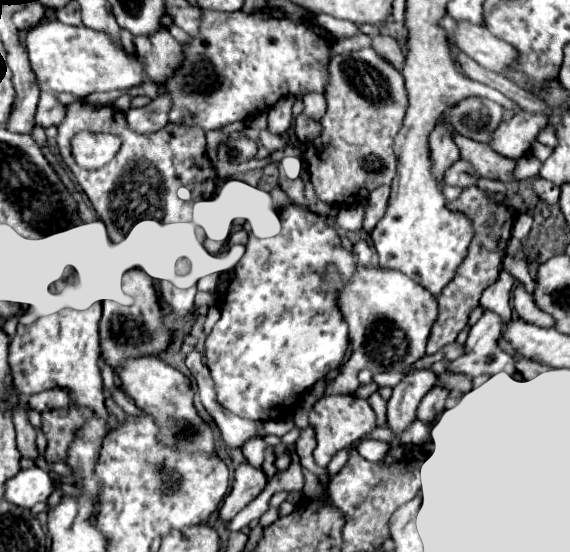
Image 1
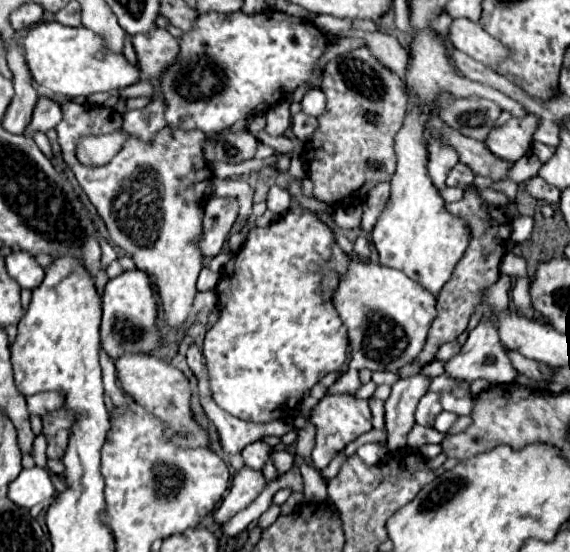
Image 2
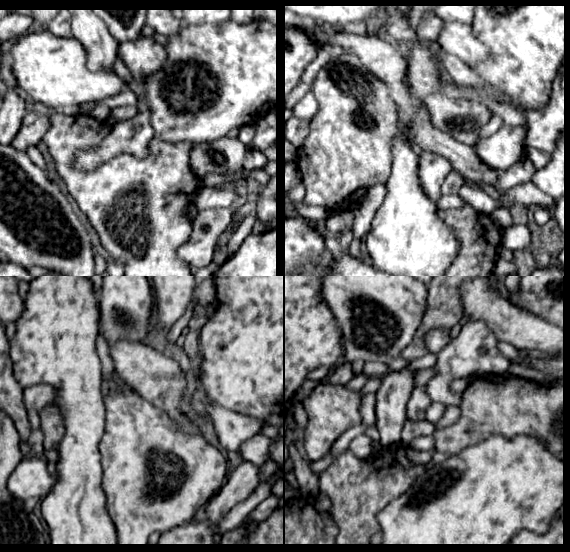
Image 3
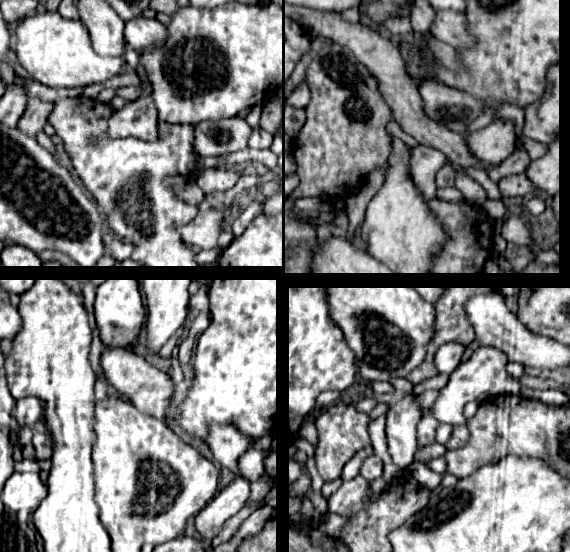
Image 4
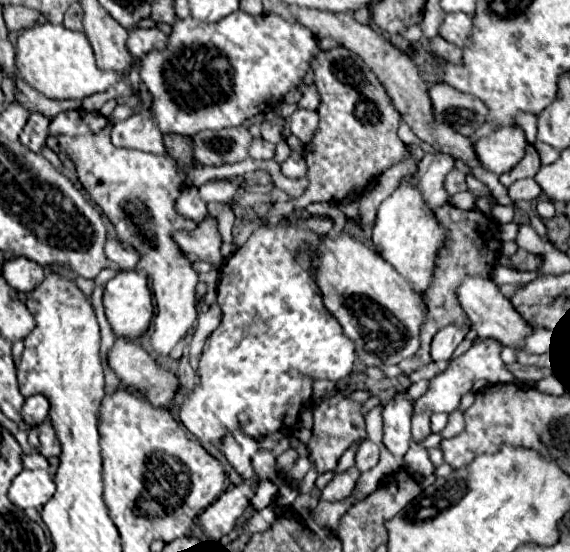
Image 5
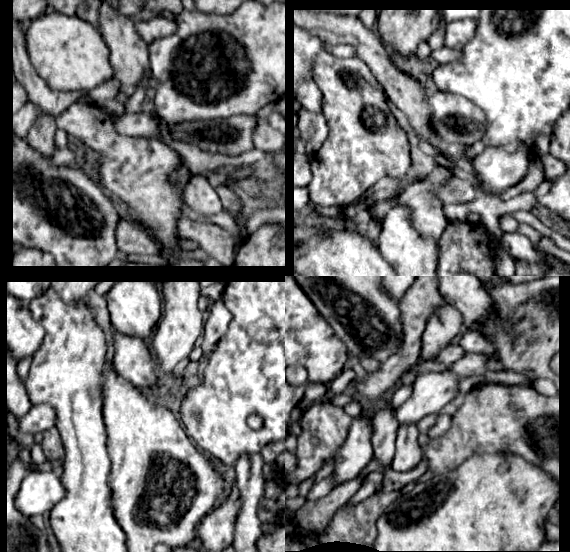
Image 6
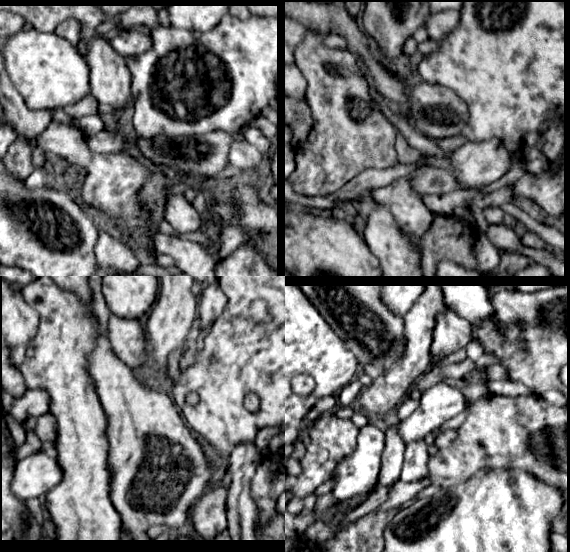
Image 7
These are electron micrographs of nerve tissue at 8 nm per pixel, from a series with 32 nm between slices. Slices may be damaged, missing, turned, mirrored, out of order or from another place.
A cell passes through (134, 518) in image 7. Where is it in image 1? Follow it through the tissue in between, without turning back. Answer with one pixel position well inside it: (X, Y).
(147, 488)

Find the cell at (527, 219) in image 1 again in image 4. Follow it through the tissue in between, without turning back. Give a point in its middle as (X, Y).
(515, 230)

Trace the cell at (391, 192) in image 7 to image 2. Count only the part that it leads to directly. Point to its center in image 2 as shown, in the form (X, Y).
(441, 159)

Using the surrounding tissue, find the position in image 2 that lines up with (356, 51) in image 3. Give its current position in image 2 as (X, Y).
(362, 45)

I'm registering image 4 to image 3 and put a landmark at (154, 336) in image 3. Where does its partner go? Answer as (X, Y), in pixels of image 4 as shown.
(147, 347)

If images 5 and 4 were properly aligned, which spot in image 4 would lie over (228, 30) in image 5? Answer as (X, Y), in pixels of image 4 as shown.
(225, 20)

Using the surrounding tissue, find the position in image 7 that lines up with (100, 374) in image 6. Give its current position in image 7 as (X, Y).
(95, 357)

